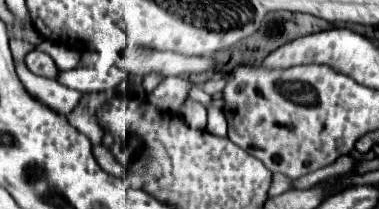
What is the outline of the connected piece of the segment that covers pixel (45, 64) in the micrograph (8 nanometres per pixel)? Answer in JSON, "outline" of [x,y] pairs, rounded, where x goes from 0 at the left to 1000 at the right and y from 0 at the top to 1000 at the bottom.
{"outline":[[[79,244],[69,263],[69,311],[84,349],[95,349],[106,368],[132,368],[132,378],[142,378],[148,340],[153,340],[137,273],[127,254],[111,254],[111,244]]]}

